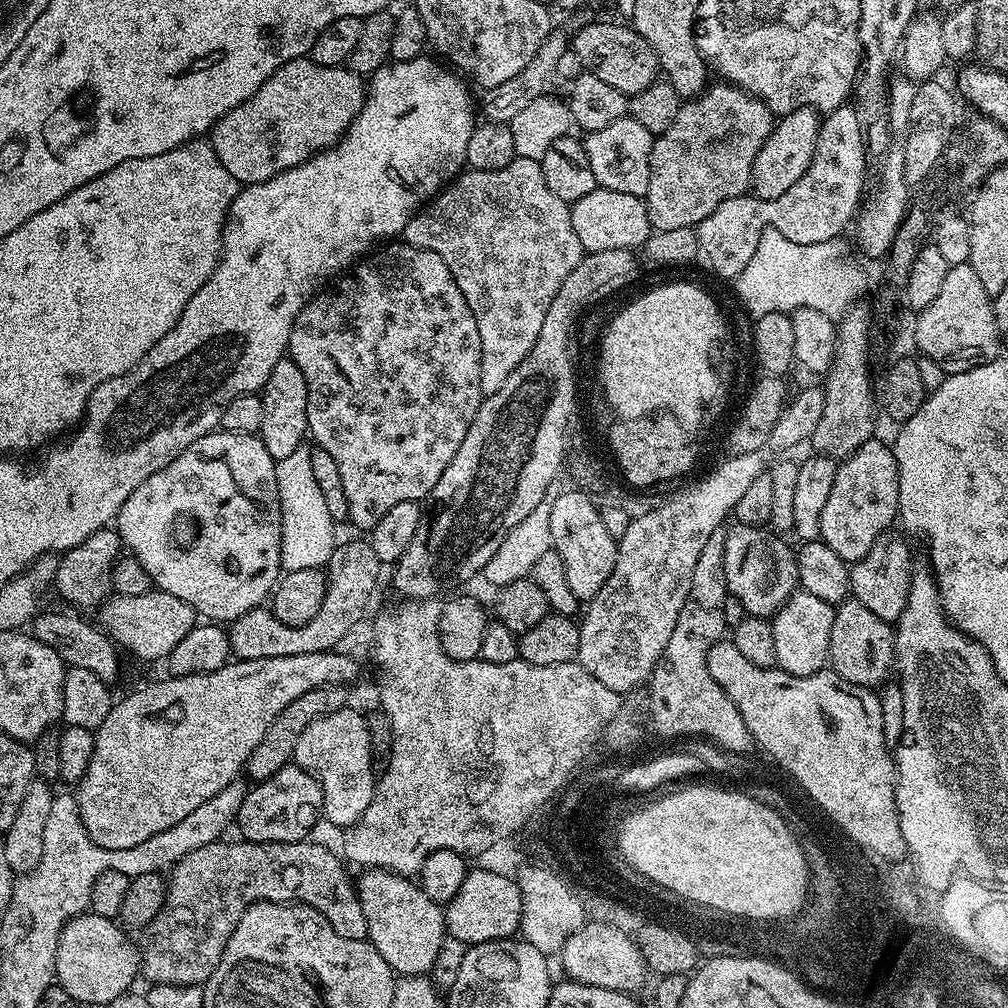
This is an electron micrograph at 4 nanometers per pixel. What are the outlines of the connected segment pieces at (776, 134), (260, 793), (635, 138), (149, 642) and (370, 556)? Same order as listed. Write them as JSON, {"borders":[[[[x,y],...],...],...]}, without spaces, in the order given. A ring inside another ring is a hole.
{"borders":[[[[799,108],[793,112],[785,112],[775,121],[762,150],[758,150],[754,158],[751,187],[754,189],[756,198],[778,198],[780,194],[789,190],[790,186],[794,186],[794,182],[798,182],[802,174],[806,173],[814,157],[821,121],[821,117],[814,108]]],[[[295,766],[278,770],[270,778],[253,783],[245,791],[244,801],[236,815],[235,827],[240,828],[239,835],[254,842],[298,842],[309,835],[308,831],[319,821],[324,807],[322,786],[309,772]]],[[[629,116],[610,123],[603,130],[587,133],[582,143],[597,187],[642,198],[649,188],[649,156],[653,139],[652,132]]],[[[151,590],[137,597],[112,594],[98,609],[98,624],[109,633],[125,653],[133,652],[140,660],[163,661],[178,642],[198,624],[198,614],[182,598]]],[[[348,540],[337,543],[336,549],[332,552],[332,557],[327,563],[328,585],[326,586],[326,598],[322,598],[322,606],[306,626],[286,626],[280,621],[271,607],[261,606],[242,614],[237,620],[231,621],[227,625],[226,631],[229,636],[229,646],[231,655],[238,660],[257,660],[258,658],[286,658],[294,654],[318,654],[319,652],[333,651],[360,623],[364,620],[364,615],[368,612],[368,607],[372,604],[372,599],[376,596],[376,587],[380,584],[380,571],[382,565],[378,554],[374,554],[371,543],[364,540]]]]}

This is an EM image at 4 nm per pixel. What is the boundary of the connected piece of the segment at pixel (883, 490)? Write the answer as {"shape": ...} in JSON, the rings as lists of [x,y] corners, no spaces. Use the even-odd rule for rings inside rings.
{"shape":[[[879,438],[867,440],[854,454],[839,461],[834,474],[834,487],[822,509],[819,539],[824,541],[838,558],[855,562],[866,558],[866,550],[883,532],[893,527],[900,510],[898,498],[898,462],[895,451]]]}

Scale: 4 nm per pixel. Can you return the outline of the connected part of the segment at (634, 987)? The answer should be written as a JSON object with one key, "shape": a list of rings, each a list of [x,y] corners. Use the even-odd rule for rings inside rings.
{"shape":[[[590,923],[579,935],[570,934],[558,953],[560,964],[564,967],[563,975],[586,986],[602,986],[602,990],[636,994],[643,986],[644,979],[649,979],[650,973],[648,963],[640,953],[640,947],[625,932],[623,927],[594,926]]]}

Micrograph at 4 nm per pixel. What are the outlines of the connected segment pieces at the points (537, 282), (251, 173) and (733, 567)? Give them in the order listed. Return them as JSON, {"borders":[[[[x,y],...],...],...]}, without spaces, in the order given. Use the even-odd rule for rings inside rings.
{"borders":[[[[521,156],[512,160],[510,166],[502,166],[502,170],[474,168],[461,171],[460,175],[455,177],[439,195],[429,200],[419,212],[415,212],[410,218],[410,222],[406,222],[402,240],[403,243],[413,244],[416,248],[425,248],[438,254],[442,258],[442,262],[446,262],[450,274],[454,274],[454,282],[458,282],[458,290],[462,290],[462,298],[466,298],[470,310],[474,310],[474,322],[478,322],[478,338],[482,338],[481,397],[494,394],[494,390],[500,389],[502,382],[506,382],[506,378],[510,378],[510,374],[514,374],[514,370],[520,365],[522,358],[526,358],[526,354],[530,354],[530,350],[538,338],[538,330],[542,330],[542,318],[546,314],[550,302],[554,302],[554,294],[558,294],[558,286],[562,286],[562,282],[566,282],[566,274],[570,274],[570,270],[574,270],[574,266],[578,266],[578,262],[586,255],[582,242],[578,242],[578,234],[574,234],[574,222],[569,201],[558,198],[558,194],[553,194],[550,186],[546,186],[546,178],[542,178],[540,161]]],[[[300,56],[297,60],[286,62],[260,89],[242,106],[234,106],[219,122],[213,126],[210,133],[210,143],[214,154],[218,154],[218,162],[230,170],[237,185],[264,184],[270,178],[306,162],[312,156],[339,144],[344,131],[354,122],[358,110],[362,110],[366,95],[366,80],[356,72],[351,72],[346,66],[318,66],[308,56]]],[[[739,522],[733,525],[732,529],[724,532],[728,595],[742,602],[747,615],[771,618],[798,588],[798,566],[793,545],[788,545],[783,535],[767,527]]]]}

